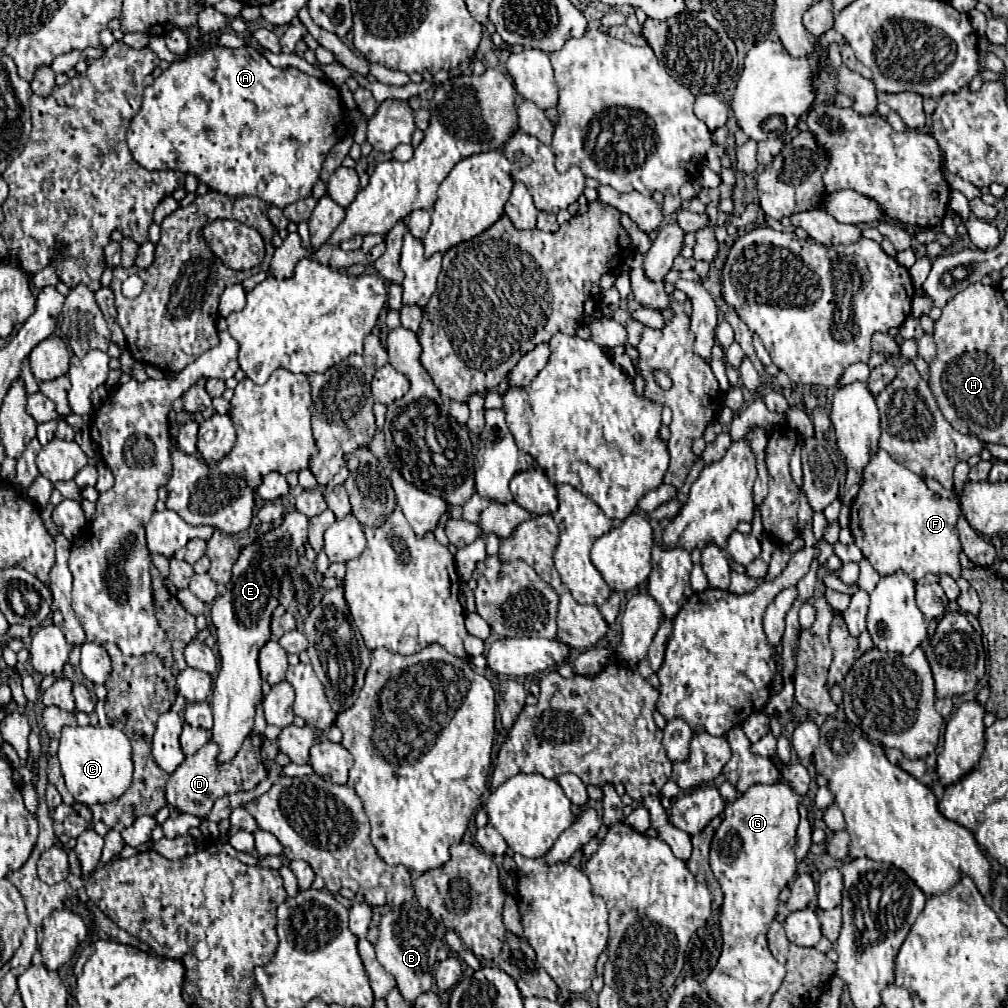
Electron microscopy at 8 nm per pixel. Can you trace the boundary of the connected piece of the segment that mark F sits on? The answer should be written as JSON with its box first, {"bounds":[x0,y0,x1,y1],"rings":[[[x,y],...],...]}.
{"bounds":[839,450,961,581],"rings":[[[879,450],[869,466],[865,468],[865,482],[861,484],[859,494],[851,504],[851,532],[845,528],[839,534],[843,544],[851,544],[855,538],[855,546],[863,552],[863,556],[873,564],[873,568],[881,576],[889,576],[897,570],[903,570],[913,581],[922,579],[927,574],[949,574],[954,580],[961,577],[959,552],[961,542],[957,534],[957,518],[961,514],[959,502],[955,498],[945,500],[931,492],[923,478],[913,474],[909,468],[897,464],[885,450]]]}

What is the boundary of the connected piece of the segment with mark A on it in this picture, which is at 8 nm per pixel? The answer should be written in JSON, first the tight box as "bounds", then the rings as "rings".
{"bounds":[127,46,349,208],"rings":[[[211,46],[205,52],[197,52],[195,56],[185,56],[179,62],[173,62],[151,86],[145,88],[143,92],[143,104],[141,110],[135,114],[131,120],[131,126],[127,130],[127,144],[133,154],[133,158],[147,170],[179,170],[183,174],[193,174],[201,184],[207,184],[211,190],[217,190],[219,194],[229,194],[231,198],[241,198],[245,194],[261,198],[267,206],[277,206],[285,208],[301,198],[307,198],[313,190],[313,186],[319,180],[323,162],[327,152],[349,132],[347,122],[345,122],[345,110],[341,104],[339,92],[327,84],[325,80],[313,78],[293,66],[287,68],[273,68],[263,54],[259,54],[253,46],[241,46],[241,48],[225,48],[225,46]]]}

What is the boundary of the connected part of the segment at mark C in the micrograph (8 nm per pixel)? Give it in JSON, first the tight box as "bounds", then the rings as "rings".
{"bounds":[59,726,133,804],"rings":[[[65,726],[59,738],[59,762],[67,790],[81,804],[105,804],[119,798],[129,786],[133,776],[131,744],[127,736],[115,726]]]}

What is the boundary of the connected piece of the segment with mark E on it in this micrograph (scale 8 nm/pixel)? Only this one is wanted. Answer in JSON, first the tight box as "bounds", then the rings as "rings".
{"bounds":[211,510,309,762],"rings":[[[289,510],[283,522],[261,534],[253,544],[241,548],[233,566],[233,576],[227,584],[227,594],[217,596],[211,608],[211,620],[217,630],[217,646],[221,654],[221,672],[213,684],[213,740],[219,744],[219,760],[229,762],[241,748],[243,740],[251,734],[255,706],[261,702],[261,676],[259,676],[259,650],[271,636],[269,624],[273,610],[279,606],[279,584],[287,568],[299,564],[299,554],[307,544],[309,518],[299,510]]]}

